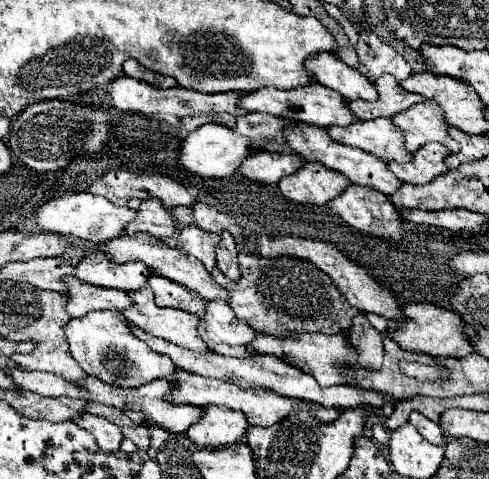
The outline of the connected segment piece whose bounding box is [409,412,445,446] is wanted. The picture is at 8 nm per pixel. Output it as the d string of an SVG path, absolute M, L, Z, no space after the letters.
M413 412L413 414L409 416L409 422L411 422L411 424L417 428L417 432L419 432L425 440L429 440L431 444L437 444L437 446L443 446L443 444L445 444L441 426L437 426L437 424L431 422L429 418L425 418L423 414Z

